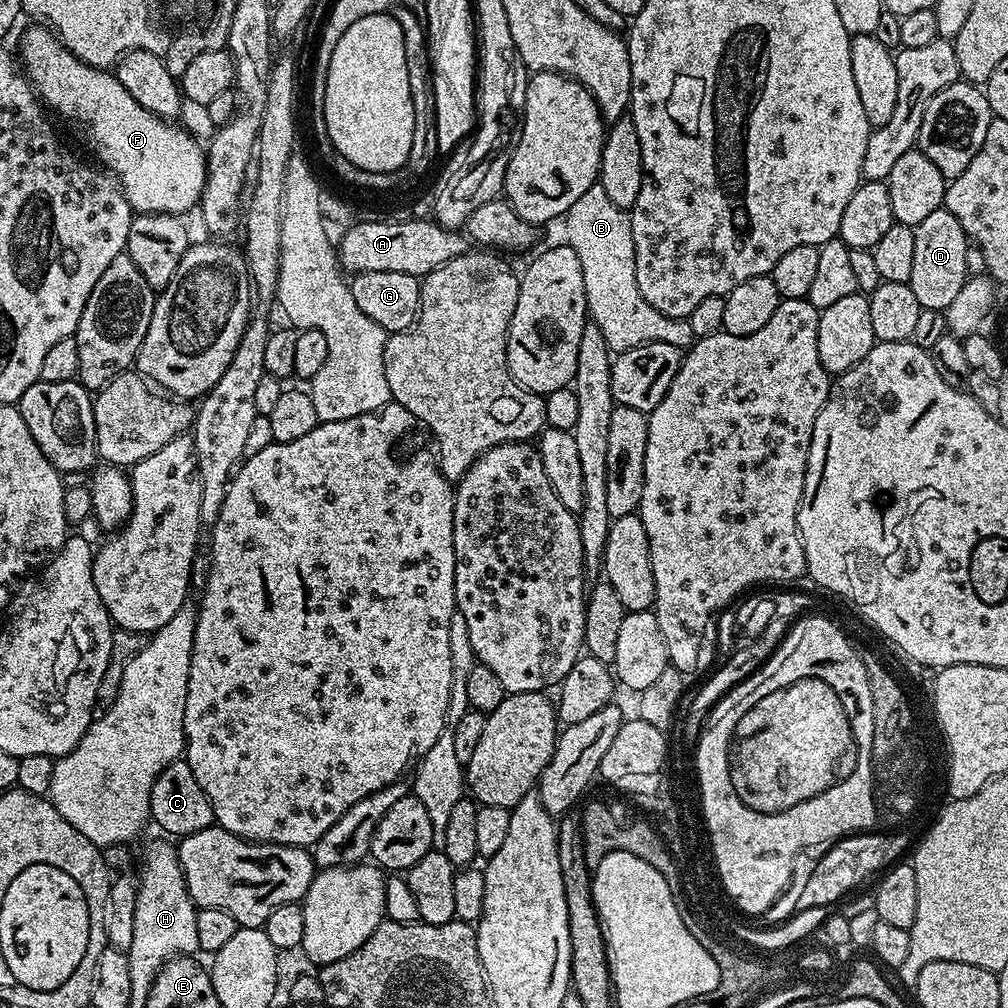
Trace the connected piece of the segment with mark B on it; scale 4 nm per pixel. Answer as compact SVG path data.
M599 182L590 186L574 206L565 212L562 217L562 225L566 235L566 243L572 247L574 254L578 254L578 262L582 262L582 282L586 286L586 298L588 299L588 315L591 323L602 330L602 338L606 338L609 349L619 354L630 350L634 346L642 346L650 342L670 342L670 346L678 346L681 350L692 347L694 337L687 320L672 320L666 314L658 314L646 298L642 298L642 290L638 290L638 278L636 277L636 263L634 262L634 234L632 233L632 218L625 209L614 206L602 190Z

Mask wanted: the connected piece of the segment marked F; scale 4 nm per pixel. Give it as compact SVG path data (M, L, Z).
M32 27L36 28L25 30L18 51L24 75L53 113L73 120L88 135L100 155L99 163L118 177L133 213L165 212L180 216L192 207L195 209L207 178L202 144L200 148L190 133L140 106L111 71L92 68L79 60L51 28Z

